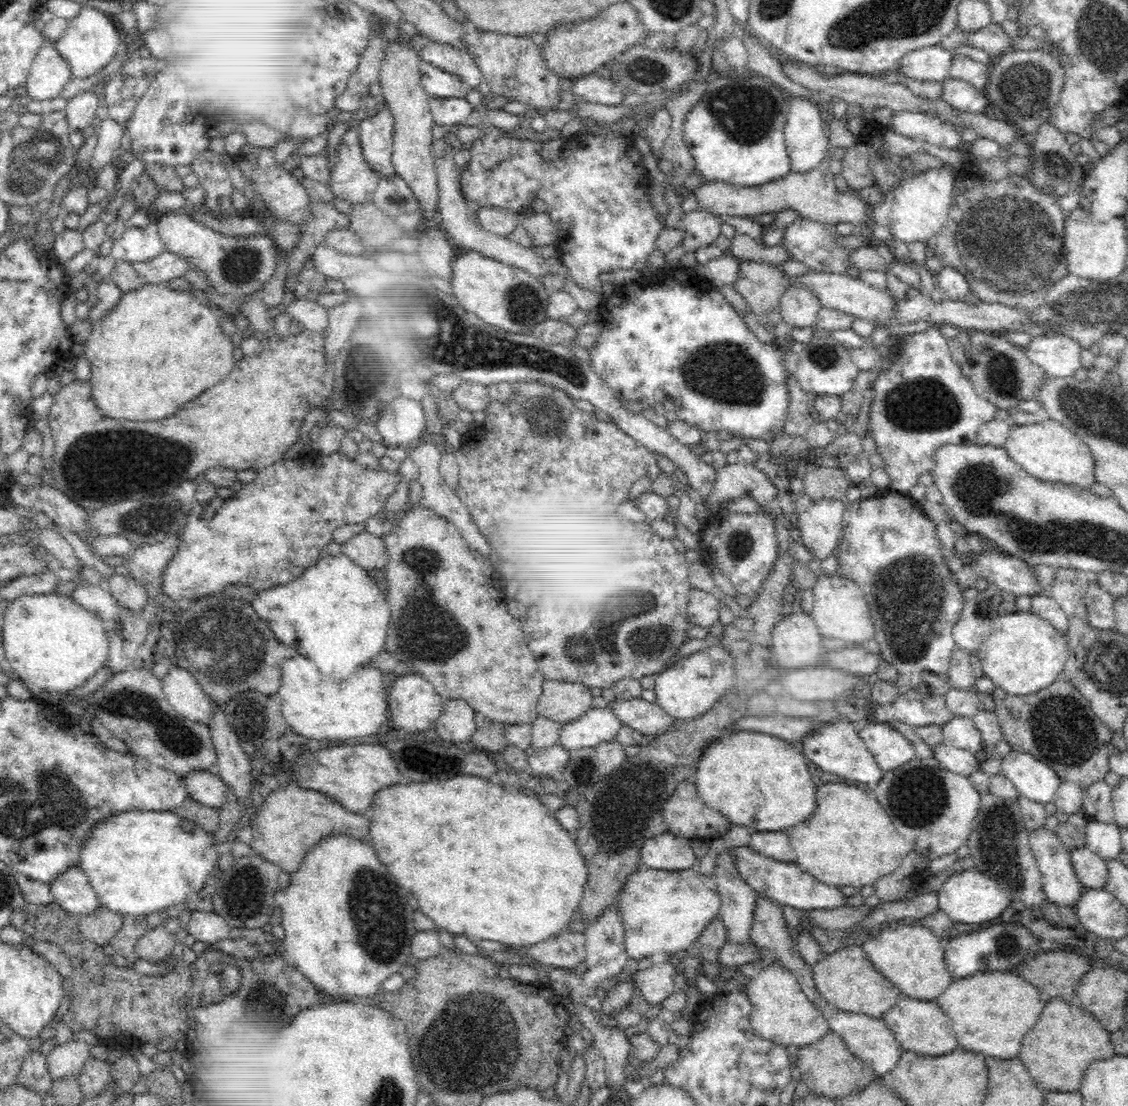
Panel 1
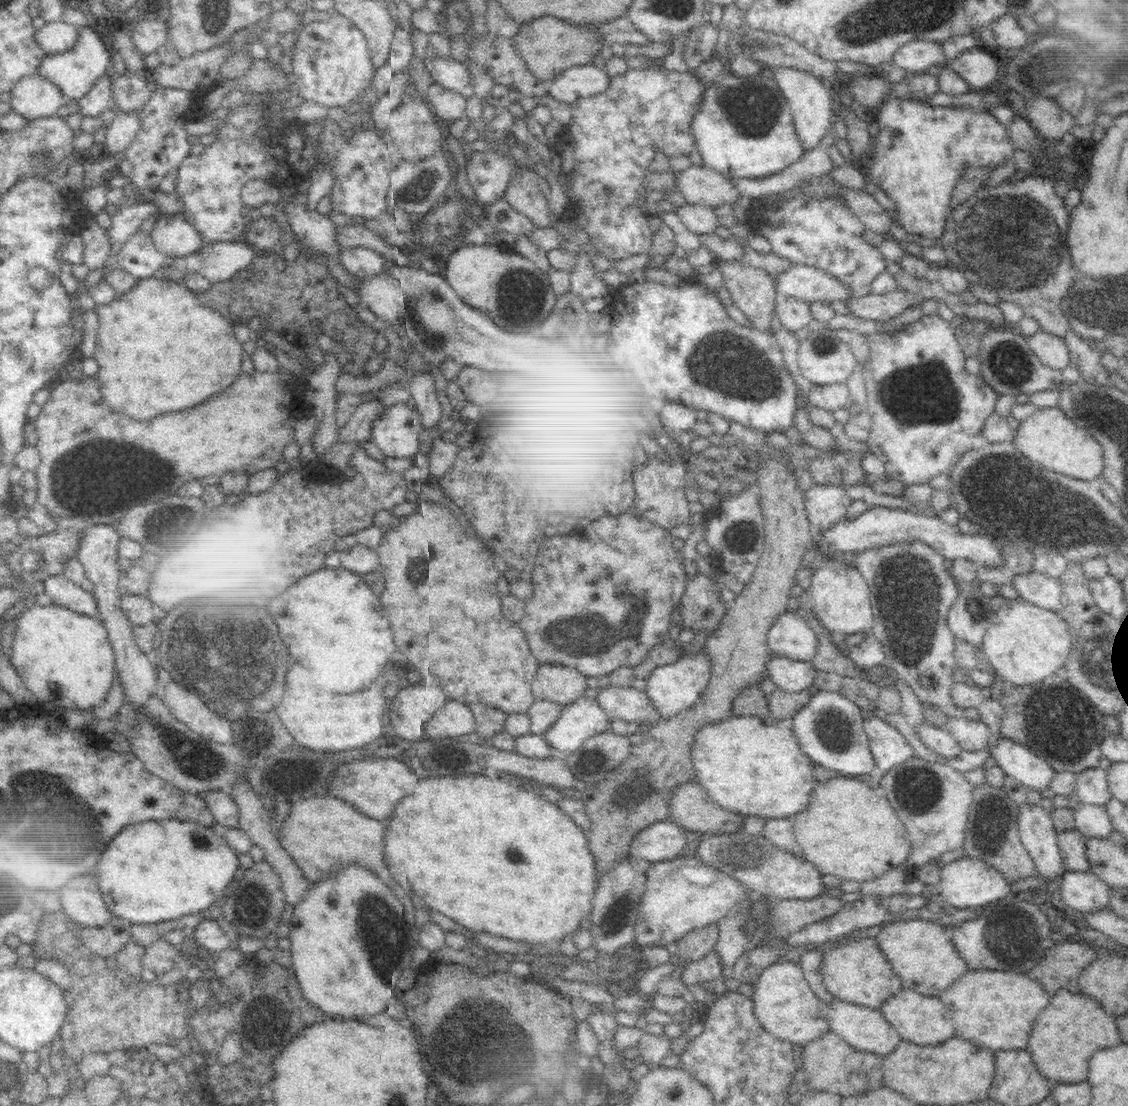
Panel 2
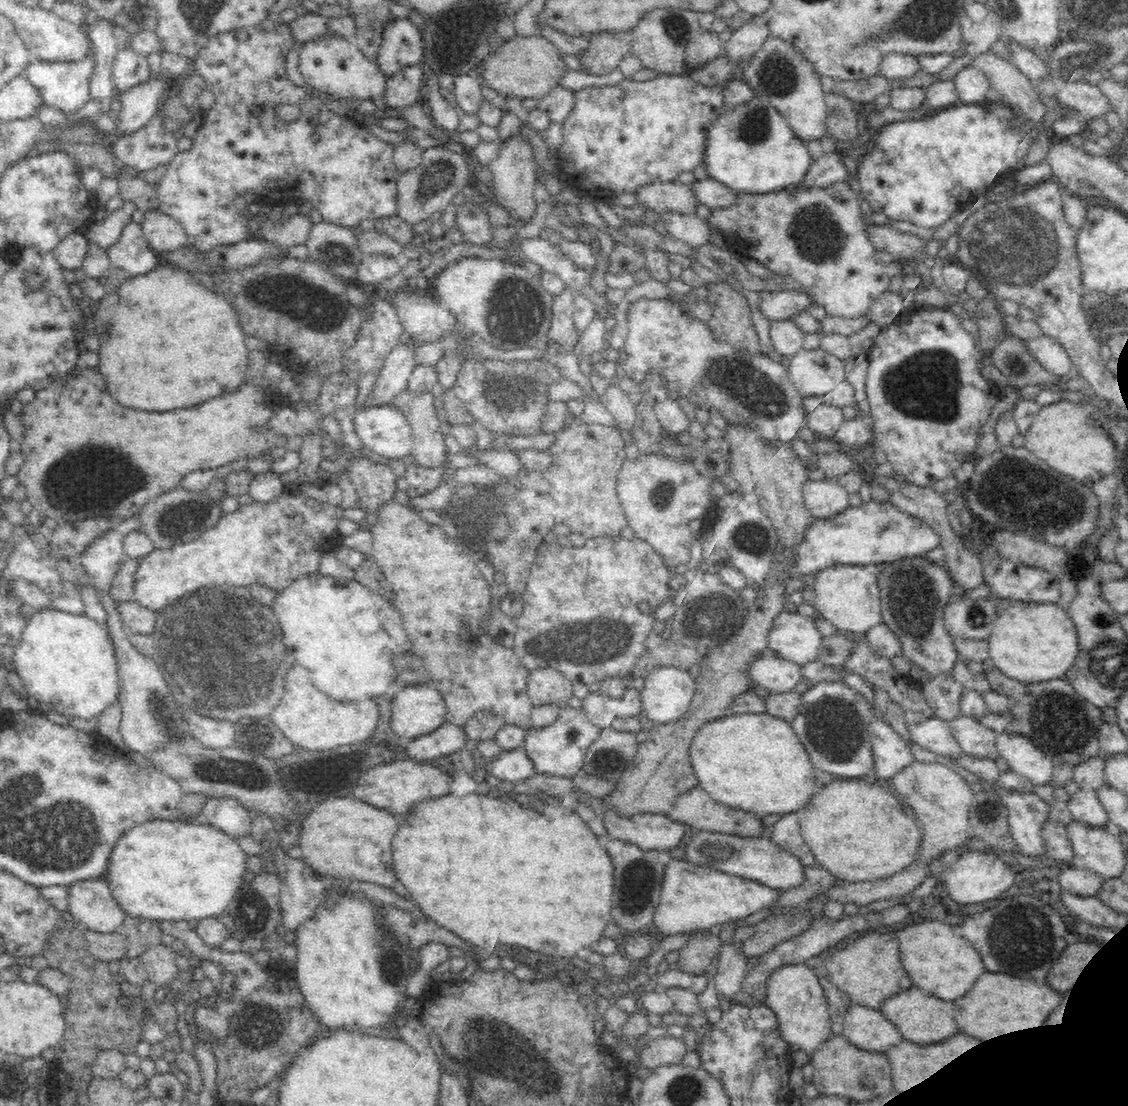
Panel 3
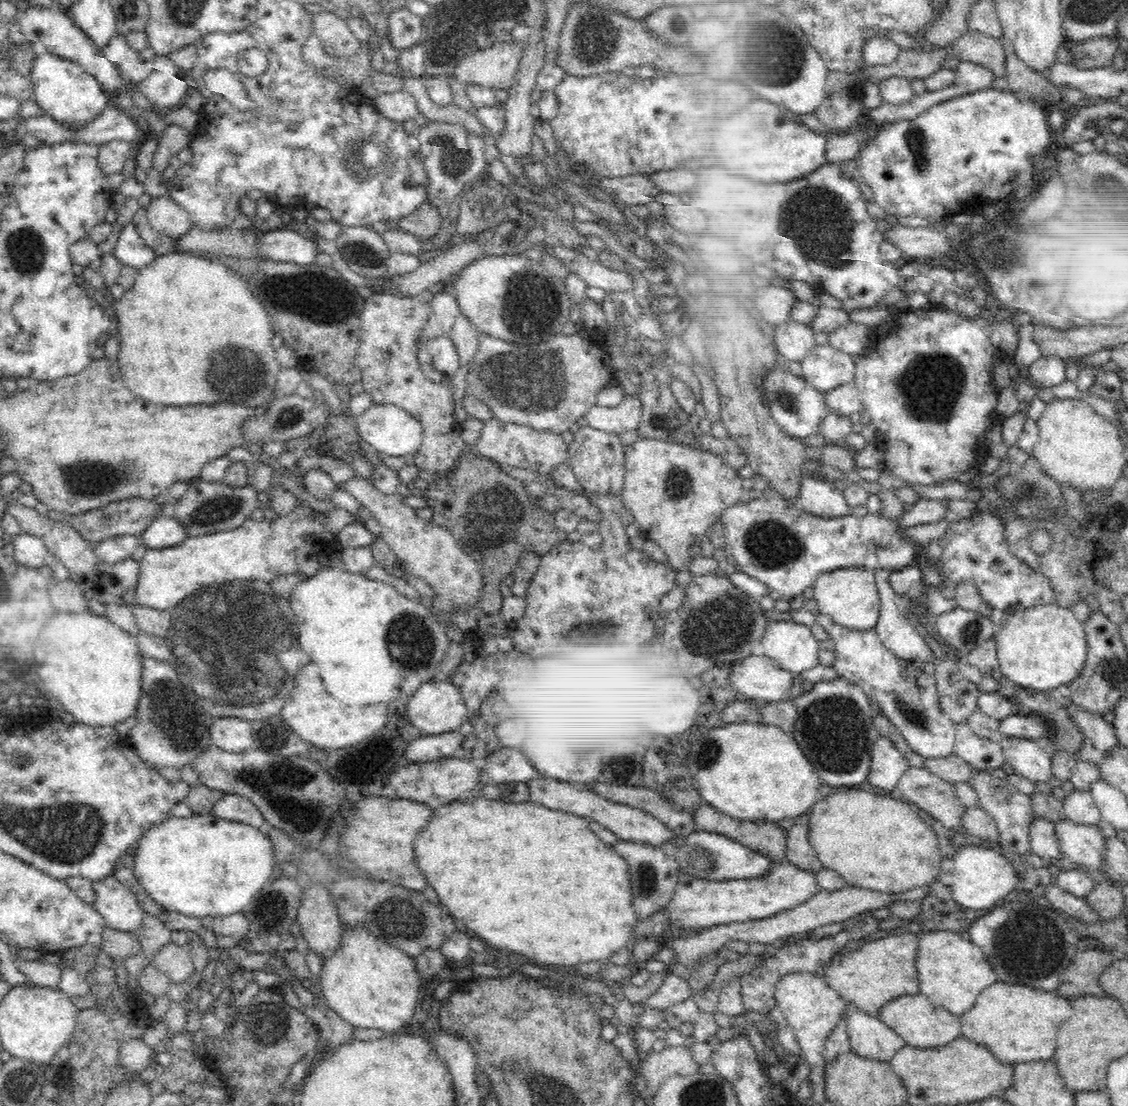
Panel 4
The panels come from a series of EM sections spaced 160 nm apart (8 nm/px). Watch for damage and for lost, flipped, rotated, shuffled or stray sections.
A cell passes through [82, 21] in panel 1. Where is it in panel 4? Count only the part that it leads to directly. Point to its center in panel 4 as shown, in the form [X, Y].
[72, 98]

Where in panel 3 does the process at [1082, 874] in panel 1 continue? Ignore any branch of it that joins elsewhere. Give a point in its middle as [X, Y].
[1054, 835]

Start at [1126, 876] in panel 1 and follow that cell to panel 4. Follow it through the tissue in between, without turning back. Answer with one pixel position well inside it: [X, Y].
[1084, 844]

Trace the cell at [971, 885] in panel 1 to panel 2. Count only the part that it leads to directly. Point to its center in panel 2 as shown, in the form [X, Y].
[969, 883]

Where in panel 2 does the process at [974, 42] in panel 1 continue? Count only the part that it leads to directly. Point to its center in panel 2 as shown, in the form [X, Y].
[1011, 38]

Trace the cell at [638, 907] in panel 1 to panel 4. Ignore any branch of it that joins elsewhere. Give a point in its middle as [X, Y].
[697, 904]

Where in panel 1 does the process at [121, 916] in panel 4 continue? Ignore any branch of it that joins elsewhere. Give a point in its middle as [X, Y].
[72, 892]

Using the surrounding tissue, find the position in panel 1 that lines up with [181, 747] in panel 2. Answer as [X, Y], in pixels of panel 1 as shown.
[181, 740]

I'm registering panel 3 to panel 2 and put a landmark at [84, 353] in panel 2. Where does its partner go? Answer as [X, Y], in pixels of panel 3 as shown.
[80, 353]

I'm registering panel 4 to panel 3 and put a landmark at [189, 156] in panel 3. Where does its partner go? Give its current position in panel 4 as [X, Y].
[200, 151]

